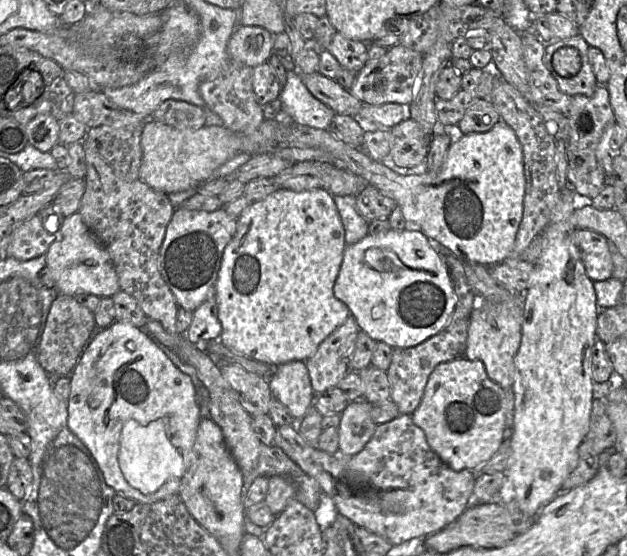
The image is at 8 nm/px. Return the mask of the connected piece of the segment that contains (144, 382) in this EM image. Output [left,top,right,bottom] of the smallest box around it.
[68,321,200,504]

